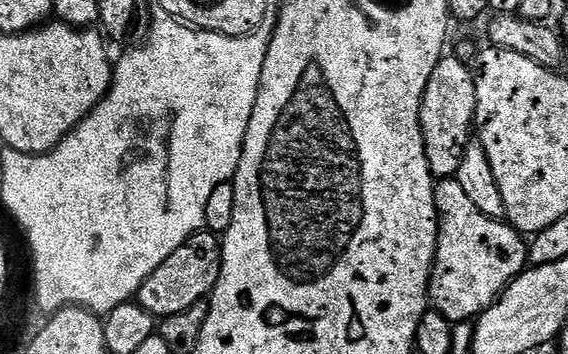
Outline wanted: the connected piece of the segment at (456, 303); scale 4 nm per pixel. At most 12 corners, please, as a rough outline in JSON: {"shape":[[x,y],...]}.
{"shape":[[436,181],[428,300],[447,321],[485,313],[529,264],[529,242]]}

